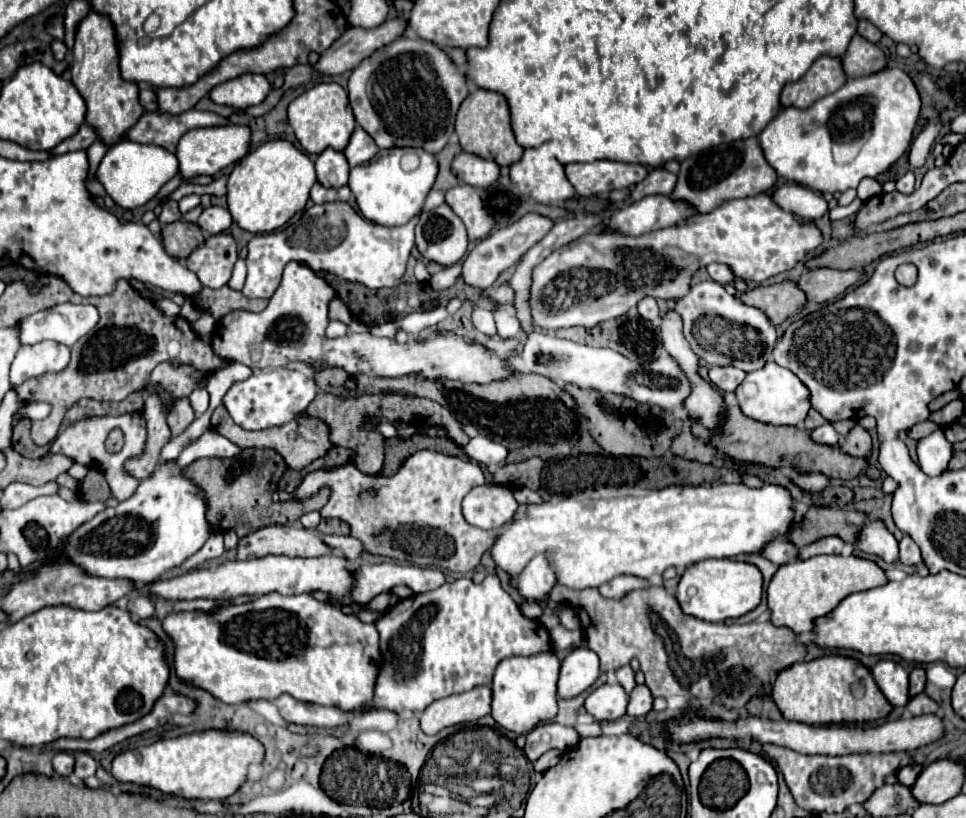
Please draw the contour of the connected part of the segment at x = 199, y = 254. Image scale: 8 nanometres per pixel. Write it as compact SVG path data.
M222 231L206 237L206 241L198 245L182 263L198 275L202 285L224 287L232 277L236 259L236 241L228 231Z

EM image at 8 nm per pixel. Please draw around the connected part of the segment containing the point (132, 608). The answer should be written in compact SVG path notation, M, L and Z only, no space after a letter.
M136 593L132 595L132 599L128 601L128 611L138 617L138 619L146 619L146 617L152 617L154 615L154 603L148 595L142 595L142 593Z

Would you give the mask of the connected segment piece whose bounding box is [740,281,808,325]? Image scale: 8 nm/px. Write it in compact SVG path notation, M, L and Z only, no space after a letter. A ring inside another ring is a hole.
M794 281L750 289L740 299L746 301L746 305L754 305L764 313L768 313L774 325L780 325L788 317L800 313L808 303L806 293Z

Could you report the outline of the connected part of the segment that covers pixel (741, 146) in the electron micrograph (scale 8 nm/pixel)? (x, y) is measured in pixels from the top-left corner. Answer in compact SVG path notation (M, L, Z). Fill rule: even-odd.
M748 137L748 139L728 143L728 145L712 147L708 151L702 151L700 155L694 155L682 161L678 183L674 187L672 197L692 203L698 209L698 213L710 213L712 209L716 209L718 205L730 199L754 197L754 195L766 193L774 189L776 181L778 181L778 175L768 165L760 147L760 139Z

